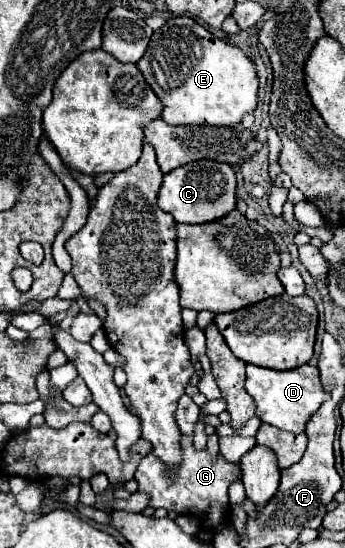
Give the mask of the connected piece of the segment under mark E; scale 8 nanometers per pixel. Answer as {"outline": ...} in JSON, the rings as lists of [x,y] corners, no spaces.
{"outline":[[[173,17],[155,31],[137,67],[161,99],[161,119],[169,125],[235,127],[257,107],[255,65],[241,49],[217,39],[191,17]]]}

